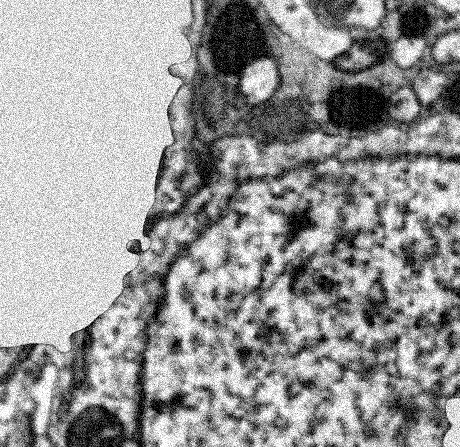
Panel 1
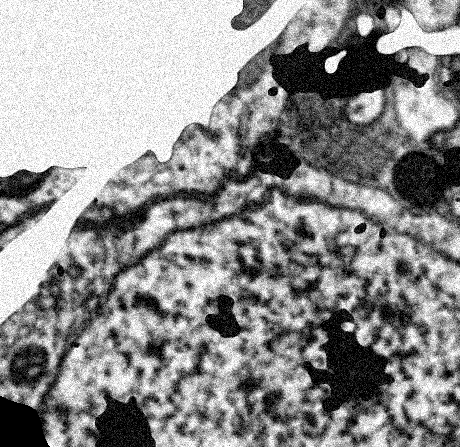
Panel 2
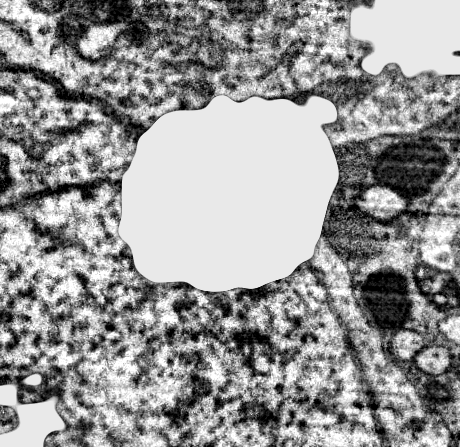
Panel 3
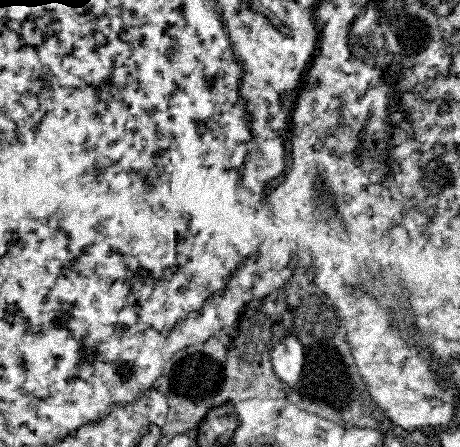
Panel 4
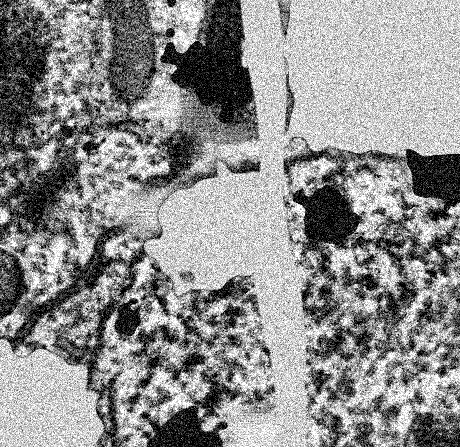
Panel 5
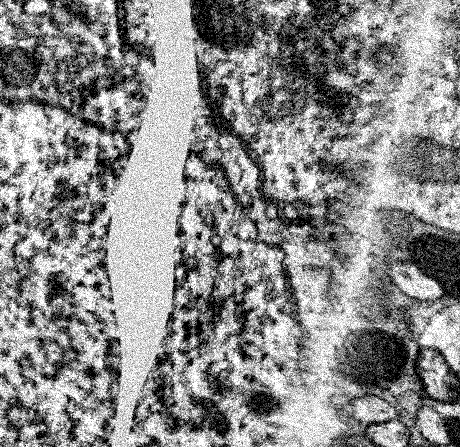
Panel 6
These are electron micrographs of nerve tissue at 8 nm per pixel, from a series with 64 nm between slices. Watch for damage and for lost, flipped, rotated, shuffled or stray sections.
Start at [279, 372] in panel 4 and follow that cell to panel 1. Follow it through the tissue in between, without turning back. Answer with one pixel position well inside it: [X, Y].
[261, 78]

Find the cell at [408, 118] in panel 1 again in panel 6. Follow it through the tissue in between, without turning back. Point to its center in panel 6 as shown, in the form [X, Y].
[370, 411]

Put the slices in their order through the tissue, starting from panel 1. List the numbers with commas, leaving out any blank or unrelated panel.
1, 3, 4, 6, 2, 5

